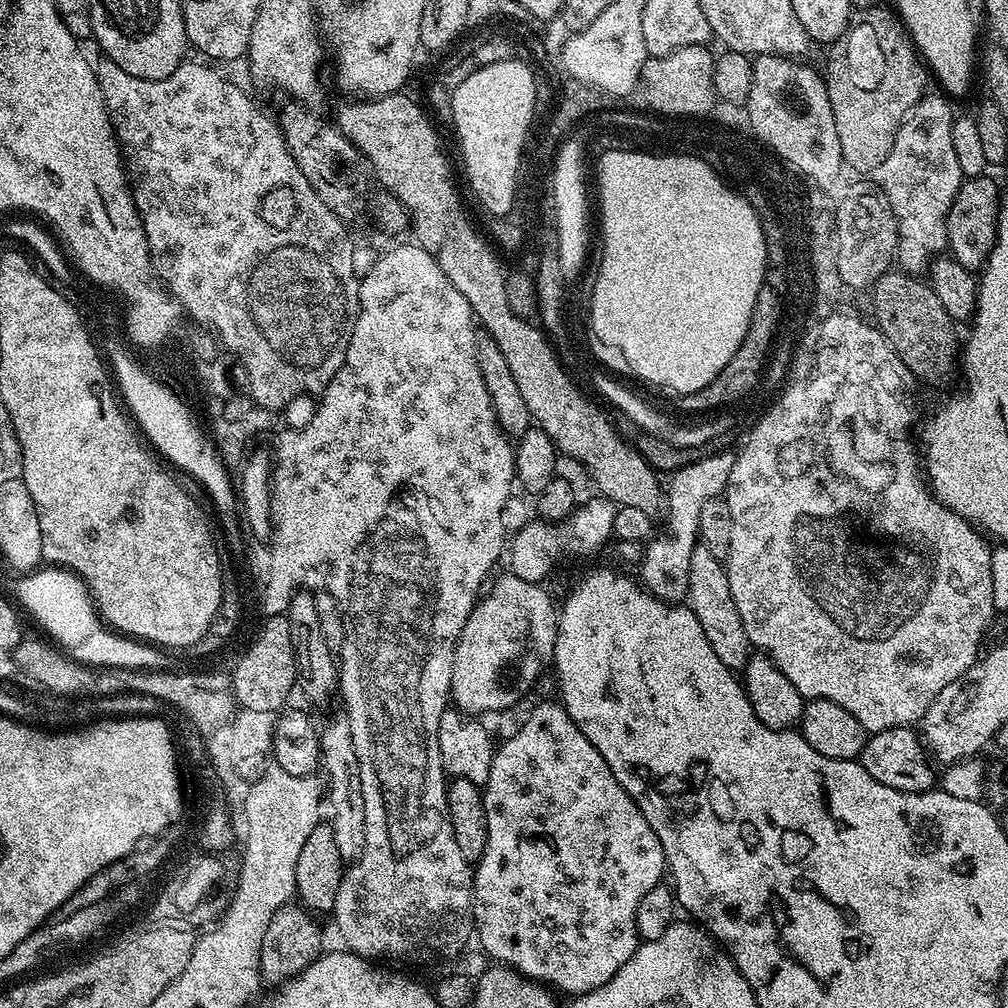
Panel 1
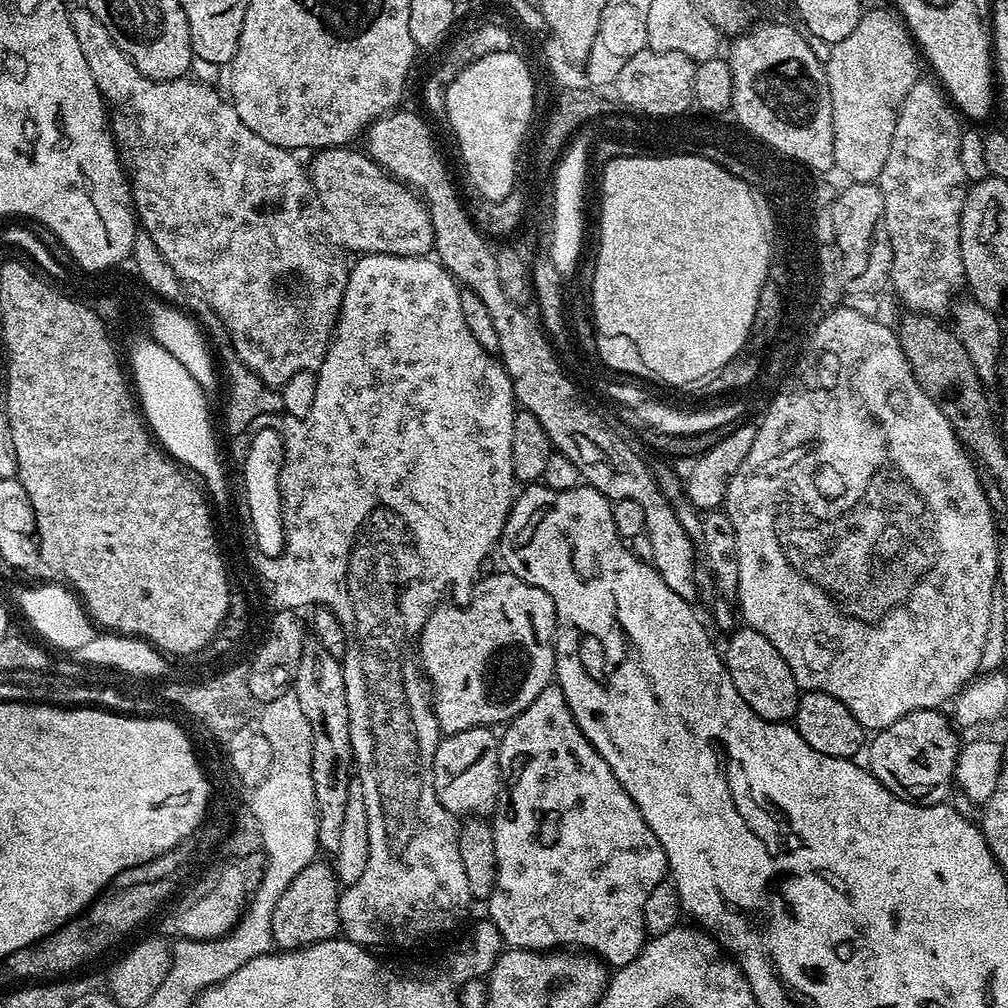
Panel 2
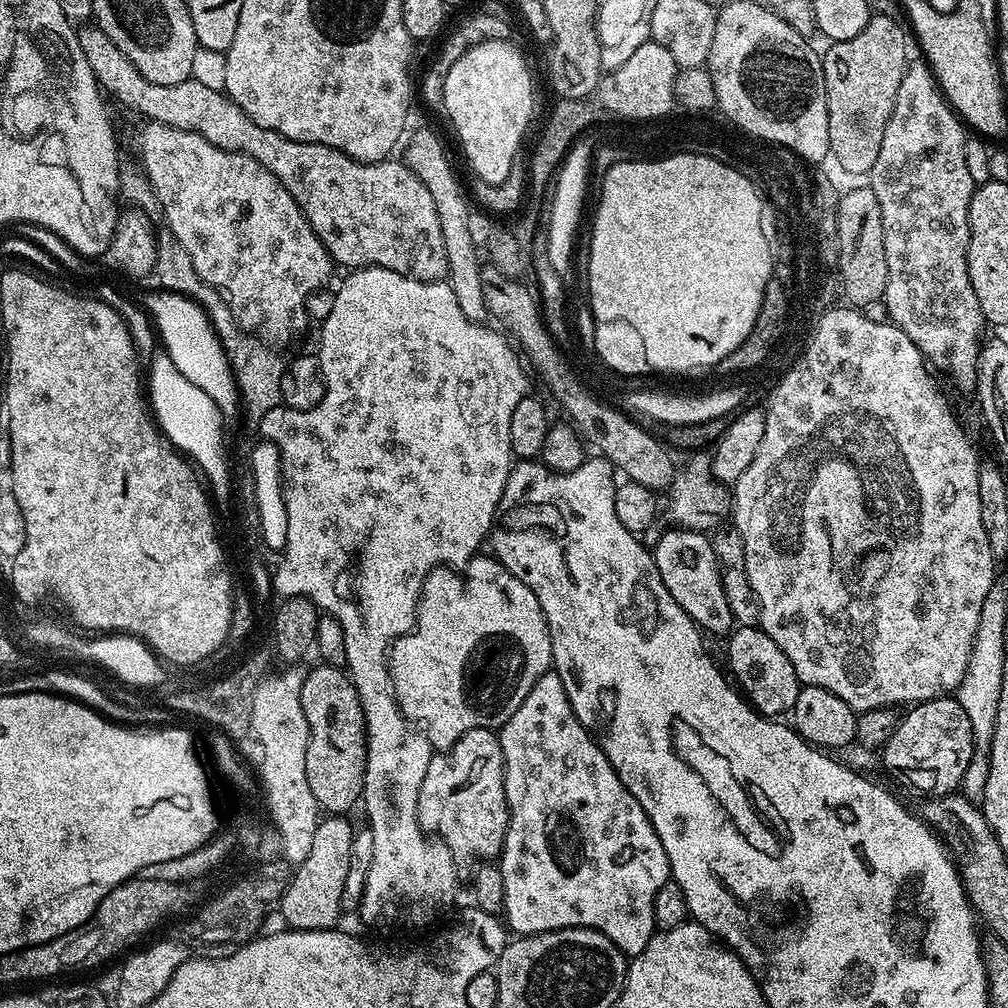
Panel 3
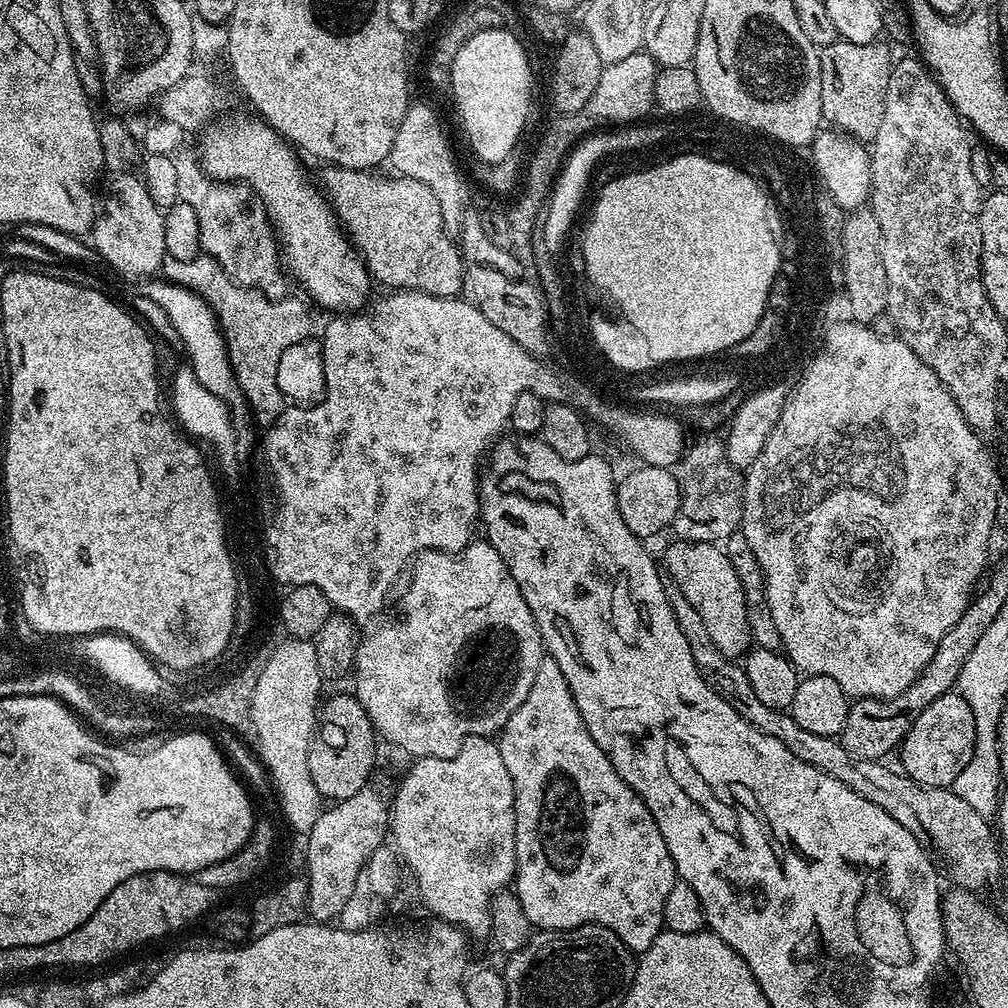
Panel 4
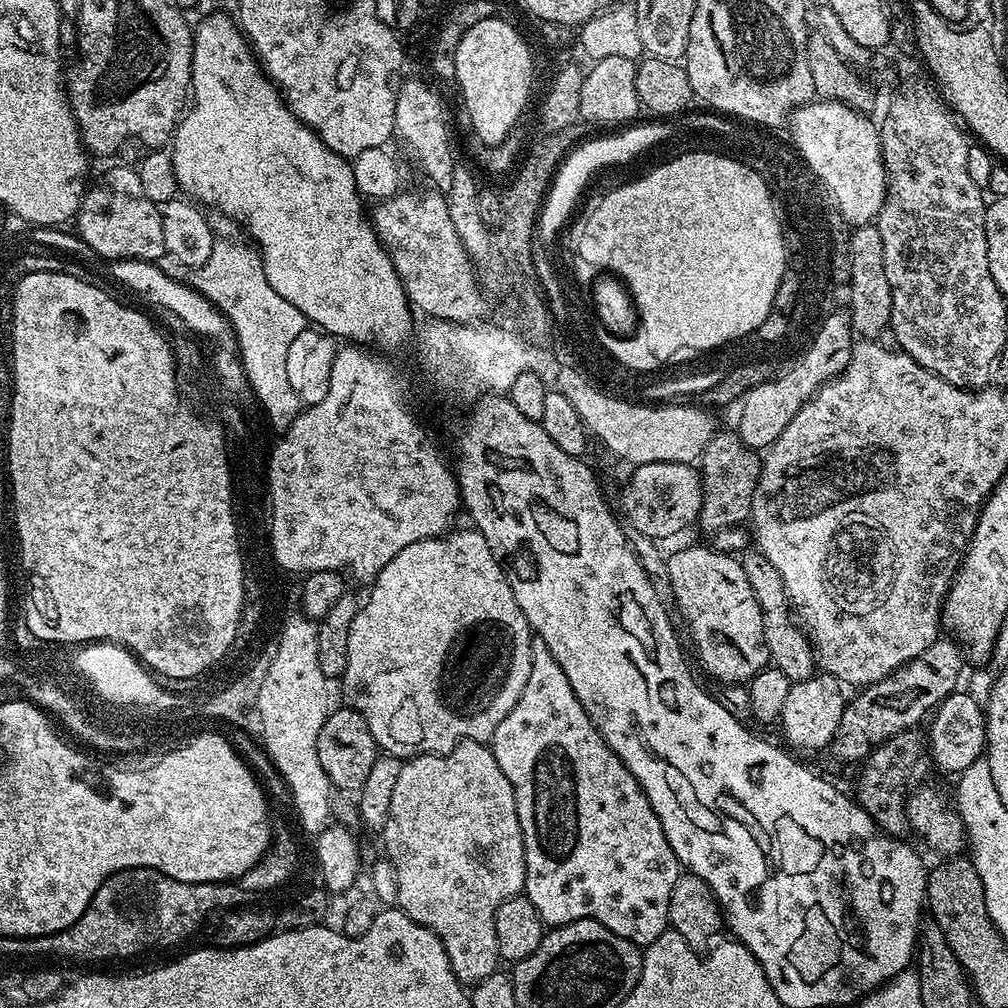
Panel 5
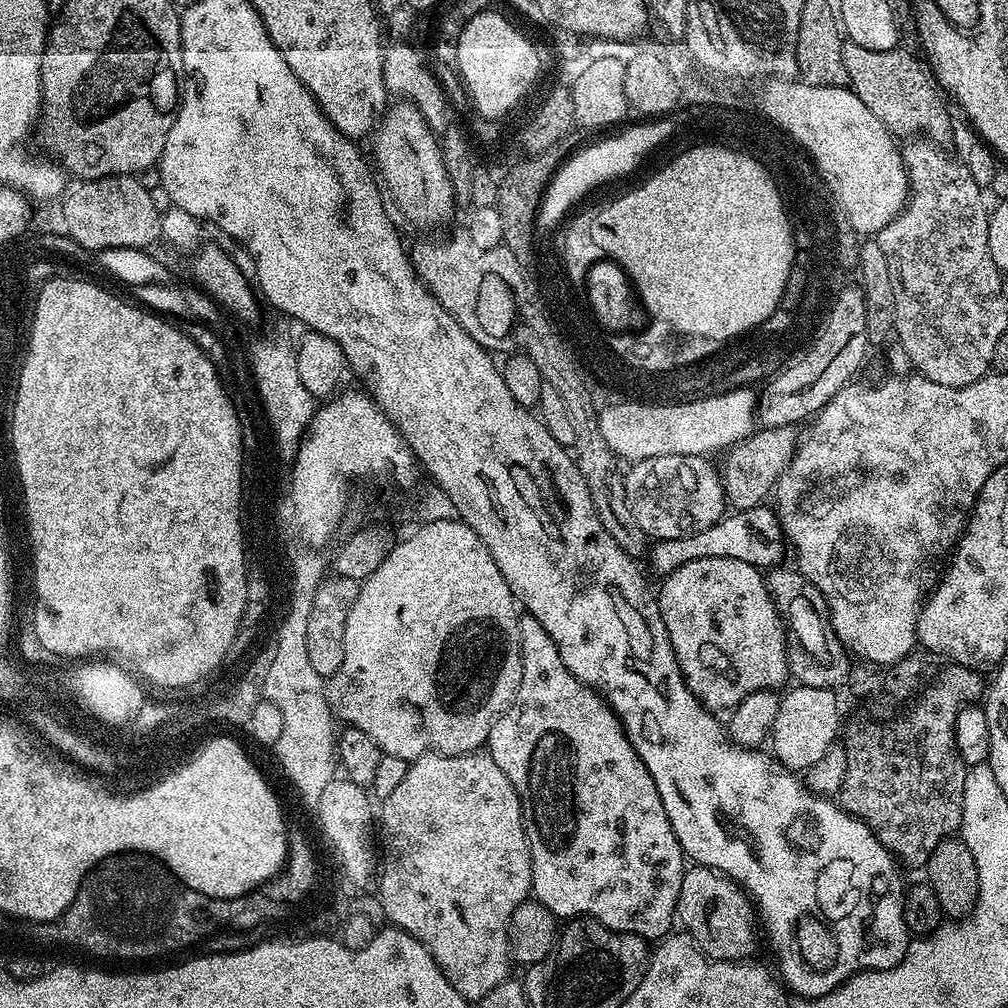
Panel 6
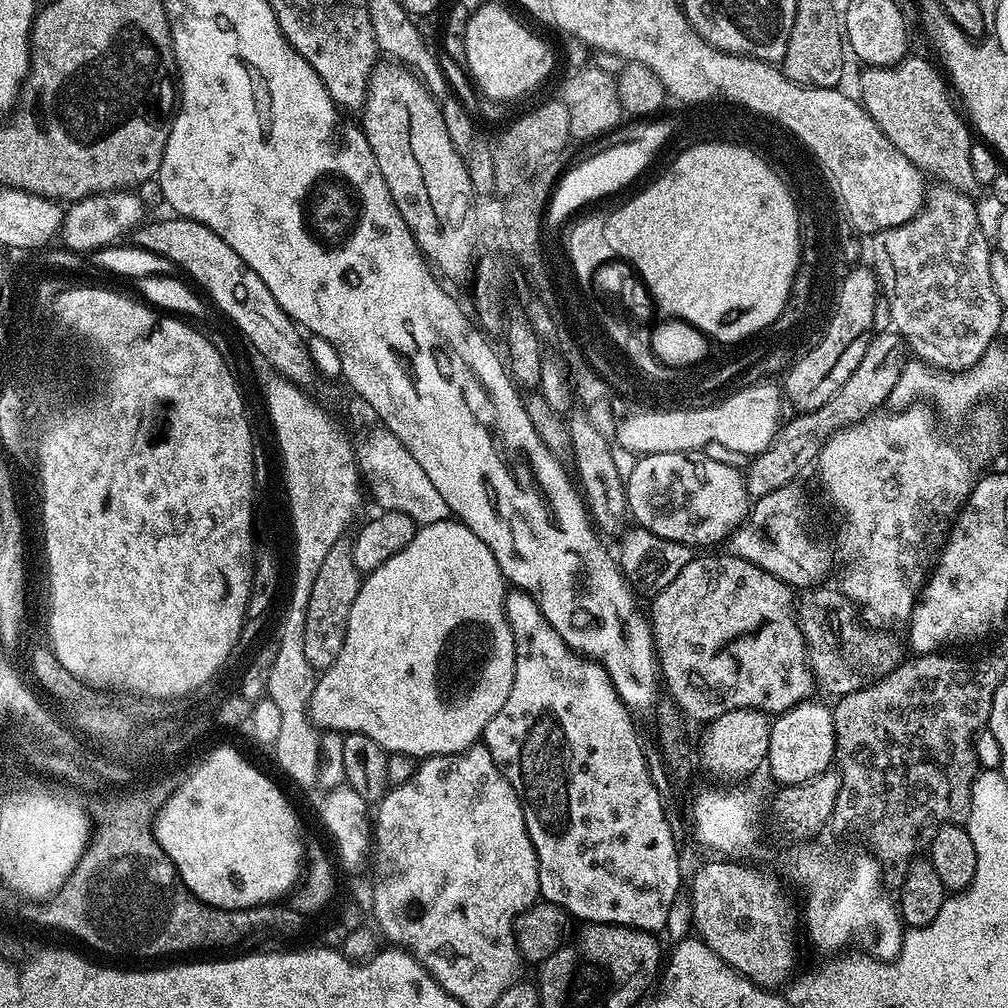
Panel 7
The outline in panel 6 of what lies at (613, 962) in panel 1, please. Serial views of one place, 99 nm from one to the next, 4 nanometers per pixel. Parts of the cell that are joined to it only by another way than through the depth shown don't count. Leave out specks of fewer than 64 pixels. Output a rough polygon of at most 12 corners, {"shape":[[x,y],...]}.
{"shape":[[520,616],[487,755],[531,895],[649,942],[686,857],[616,713]]}

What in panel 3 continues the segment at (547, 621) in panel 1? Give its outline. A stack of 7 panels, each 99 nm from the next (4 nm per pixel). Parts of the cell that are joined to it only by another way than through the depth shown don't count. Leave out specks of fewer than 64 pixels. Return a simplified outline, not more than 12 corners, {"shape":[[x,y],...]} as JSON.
{"shape":[[432,569],[388,672],[436,750],[499,729],[552,668],[534,590]]}

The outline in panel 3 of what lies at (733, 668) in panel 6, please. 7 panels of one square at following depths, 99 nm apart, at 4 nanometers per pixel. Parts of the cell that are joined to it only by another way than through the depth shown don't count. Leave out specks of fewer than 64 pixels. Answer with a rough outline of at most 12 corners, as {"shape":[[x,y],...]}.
{"shape":[[672,526],[651,549],[674,602],[705,633],[734,621],[711,539]]}

